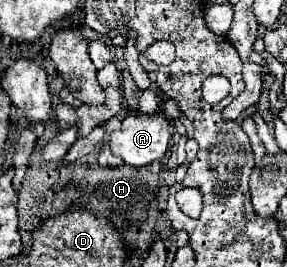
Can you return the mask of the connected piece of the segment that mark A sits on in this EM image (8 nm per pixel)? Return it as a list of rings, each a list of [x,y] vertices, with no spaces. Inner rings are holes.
[[[131,114],[121,130],[111,132],[111,152],[131,166],[147,166],[165,156],[171,126],[163,114]]]

